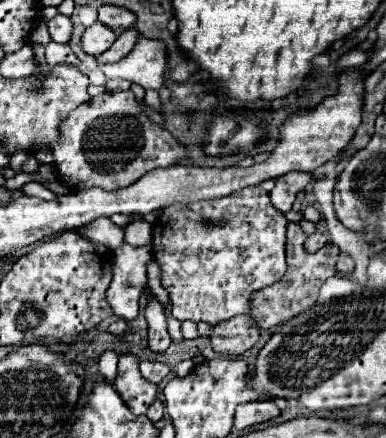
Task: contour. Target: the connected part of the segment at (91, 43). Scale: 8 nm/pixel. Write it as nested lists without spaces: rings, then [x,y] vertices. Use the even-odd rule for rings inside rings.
[[[95,22],[93,26],[85,28],[85,32],[81,36],[81,48],[85,54],[99,56],[101,52],[105,52],[113,44],[115,38],[117,38],[117,34],[111,28],[105,28],[103,24]]]

